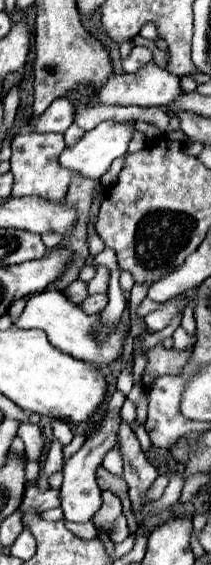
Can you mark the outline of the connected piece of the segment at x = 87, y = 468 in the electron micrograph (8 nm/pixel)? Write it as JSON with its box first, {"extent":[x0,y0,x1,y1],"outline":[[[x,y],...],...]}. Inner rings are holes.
{"extent":[59,412,121,522],"outline":[[[109,412],[97,426],[97,430],[85,440],[79,452],[75,452],[65,468],[63,468],[63,484],[59,488],[59,500],[61,500],[61,510],[65,514],[65,522],[89,522],[93,514],[101,506],[101,488],[95,482],[95,472],[101,466],[105,454],[115,446],[119,438],[119,426],[121,426],[121,414],[119,412]]]}

